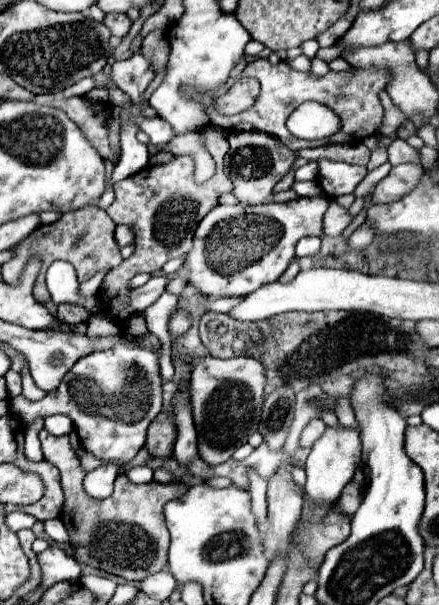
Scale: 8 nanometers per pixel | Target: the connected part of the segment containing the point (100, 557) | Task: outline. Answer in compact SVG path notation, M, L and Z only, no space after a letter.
M43 428L39 432L39 440L45 460L57 466L61 472L61 486L67 498L61 522L71 536L75 558L81 564L101 568L131 582L141 582L145 576L161 572L167 566L169 550L169 530L165 526L163 506L173 498L181 498L187 492L187 486L183 482L159 484L155 480L147 484L133 484L125 474L119 474L115 480L115 492L107 500L93 500L83 492L81 484L85 470L71 448L69 436L57 438Z

